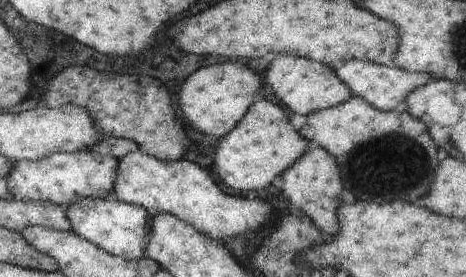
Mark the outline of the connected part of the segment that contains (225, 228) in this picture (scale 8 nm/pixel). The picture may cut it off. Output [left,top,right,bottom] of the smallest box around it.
[112,151,271,238]

